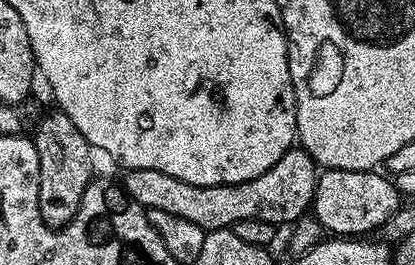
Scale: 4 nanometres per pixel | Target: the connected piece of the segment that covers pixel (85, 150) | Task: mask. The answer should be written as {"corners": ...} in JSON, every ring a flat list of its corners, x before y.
{"corners":[[52,112,38,123,32,139,39,151,39,211,52,229,62,229,75,219,83,191,87,191,89,182,94,180,92,155,95,150,65,113]]}

